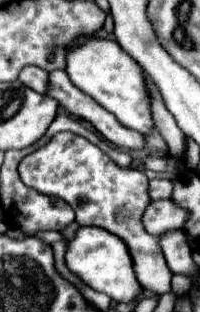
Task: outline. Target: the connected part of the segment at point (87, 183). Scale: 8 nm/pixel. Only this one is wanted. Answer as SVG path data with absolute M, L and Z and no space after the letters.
M57 133L49 141L49 145L41 147L39 151L27 155L21 161L19 173L25 185L41 193L47 193L43 189L53 189L53 197L67 201L73 207L75 221L79 225L103 227L109 233L123 239L133 261L137 281L143 287L147 287L155 295L171 291L173 273L169 271L165 257L161 253L159 237L149 235L141 223L143 209L151 203L147 195L149 179L145 177L143 171L119 167L105 153L101 153L101 149L85 141L85 137L73 133Z

